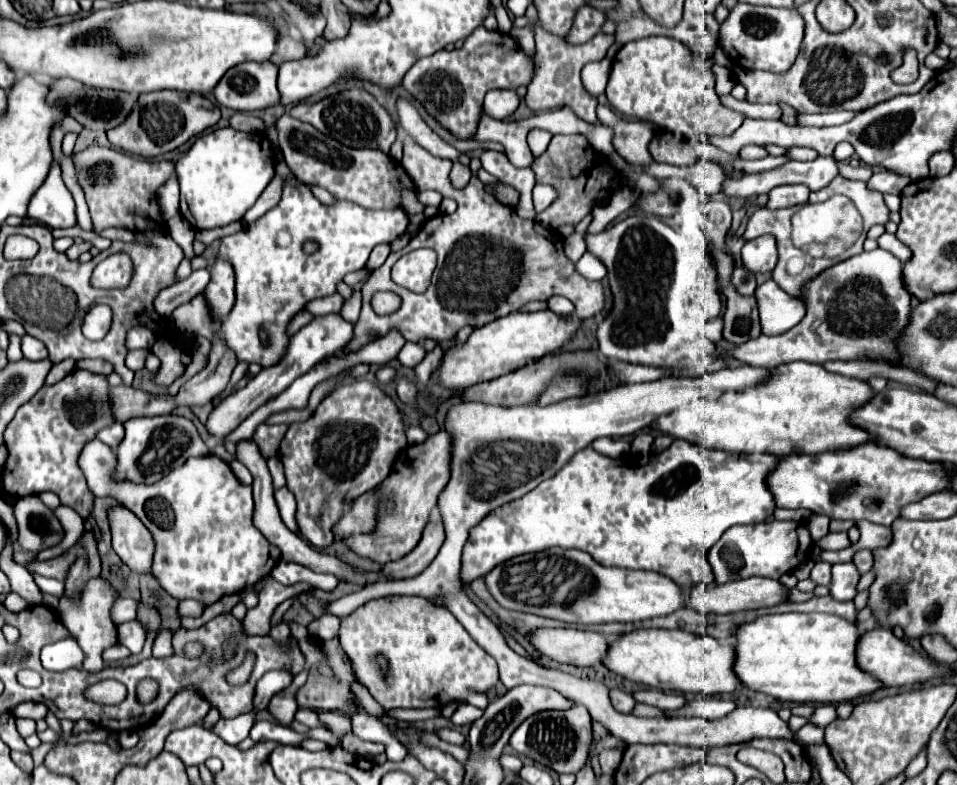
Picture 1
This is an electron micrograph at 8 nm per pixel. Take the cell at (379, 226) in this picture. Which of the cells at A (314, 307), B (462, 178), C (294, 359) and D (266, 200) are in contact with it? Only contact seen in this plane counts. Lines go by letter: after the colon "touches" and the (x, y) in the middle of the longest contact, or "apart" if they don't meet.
A: touches (318, 297)
B: apart
C: touches (281, 357)
D: touches (270, 208)

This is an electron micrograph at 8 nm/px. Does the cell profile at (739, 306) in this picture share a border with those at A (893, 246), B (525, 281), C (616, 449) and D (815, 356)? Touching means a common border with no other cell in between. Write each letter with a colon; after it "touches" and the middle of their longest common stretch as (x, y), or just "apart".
A: apart
B: apart
C: apart
D: touches (746, 341)

